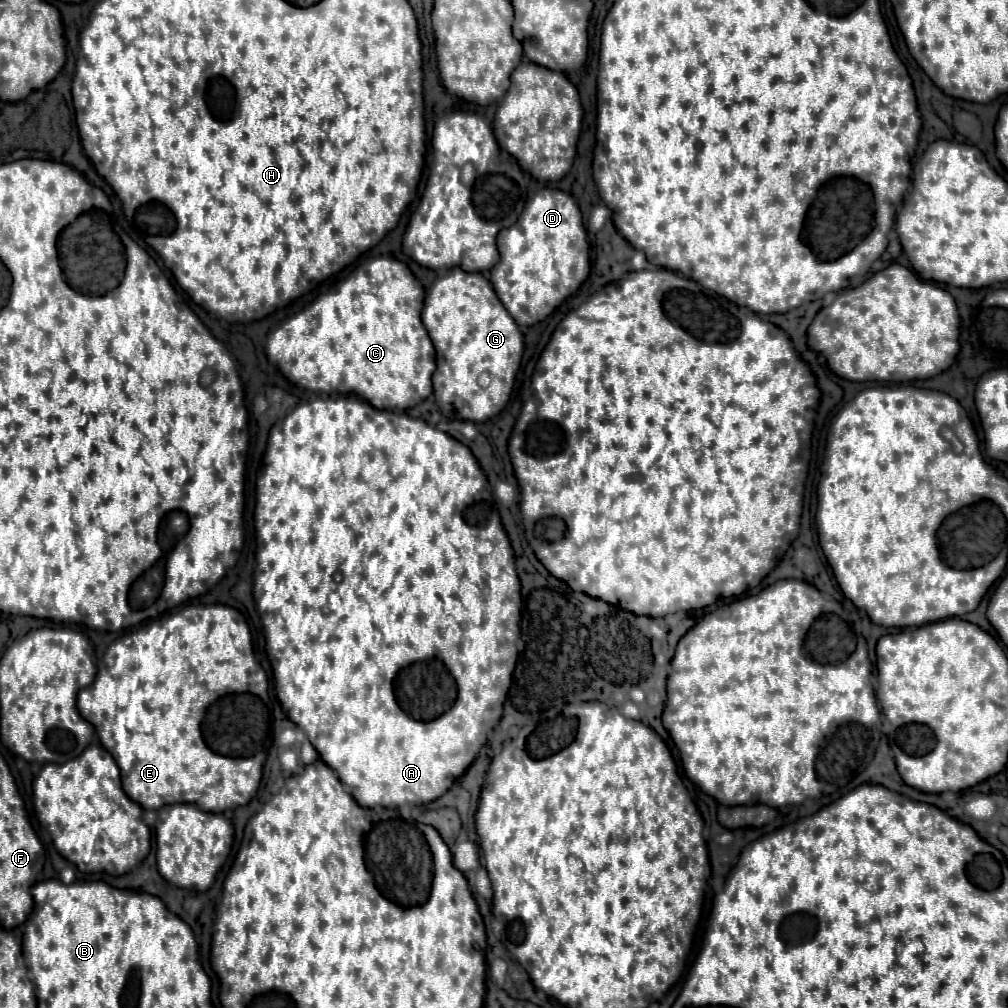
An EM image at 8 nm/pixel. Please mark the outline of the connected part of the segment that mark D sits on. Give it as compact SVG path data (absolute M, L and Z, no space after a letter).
M542 189L524 207L516 225L498 233L500 263L490 281L518 325L534 325L546 319L590 273L590 247L582 213L572 195L558 189Z

